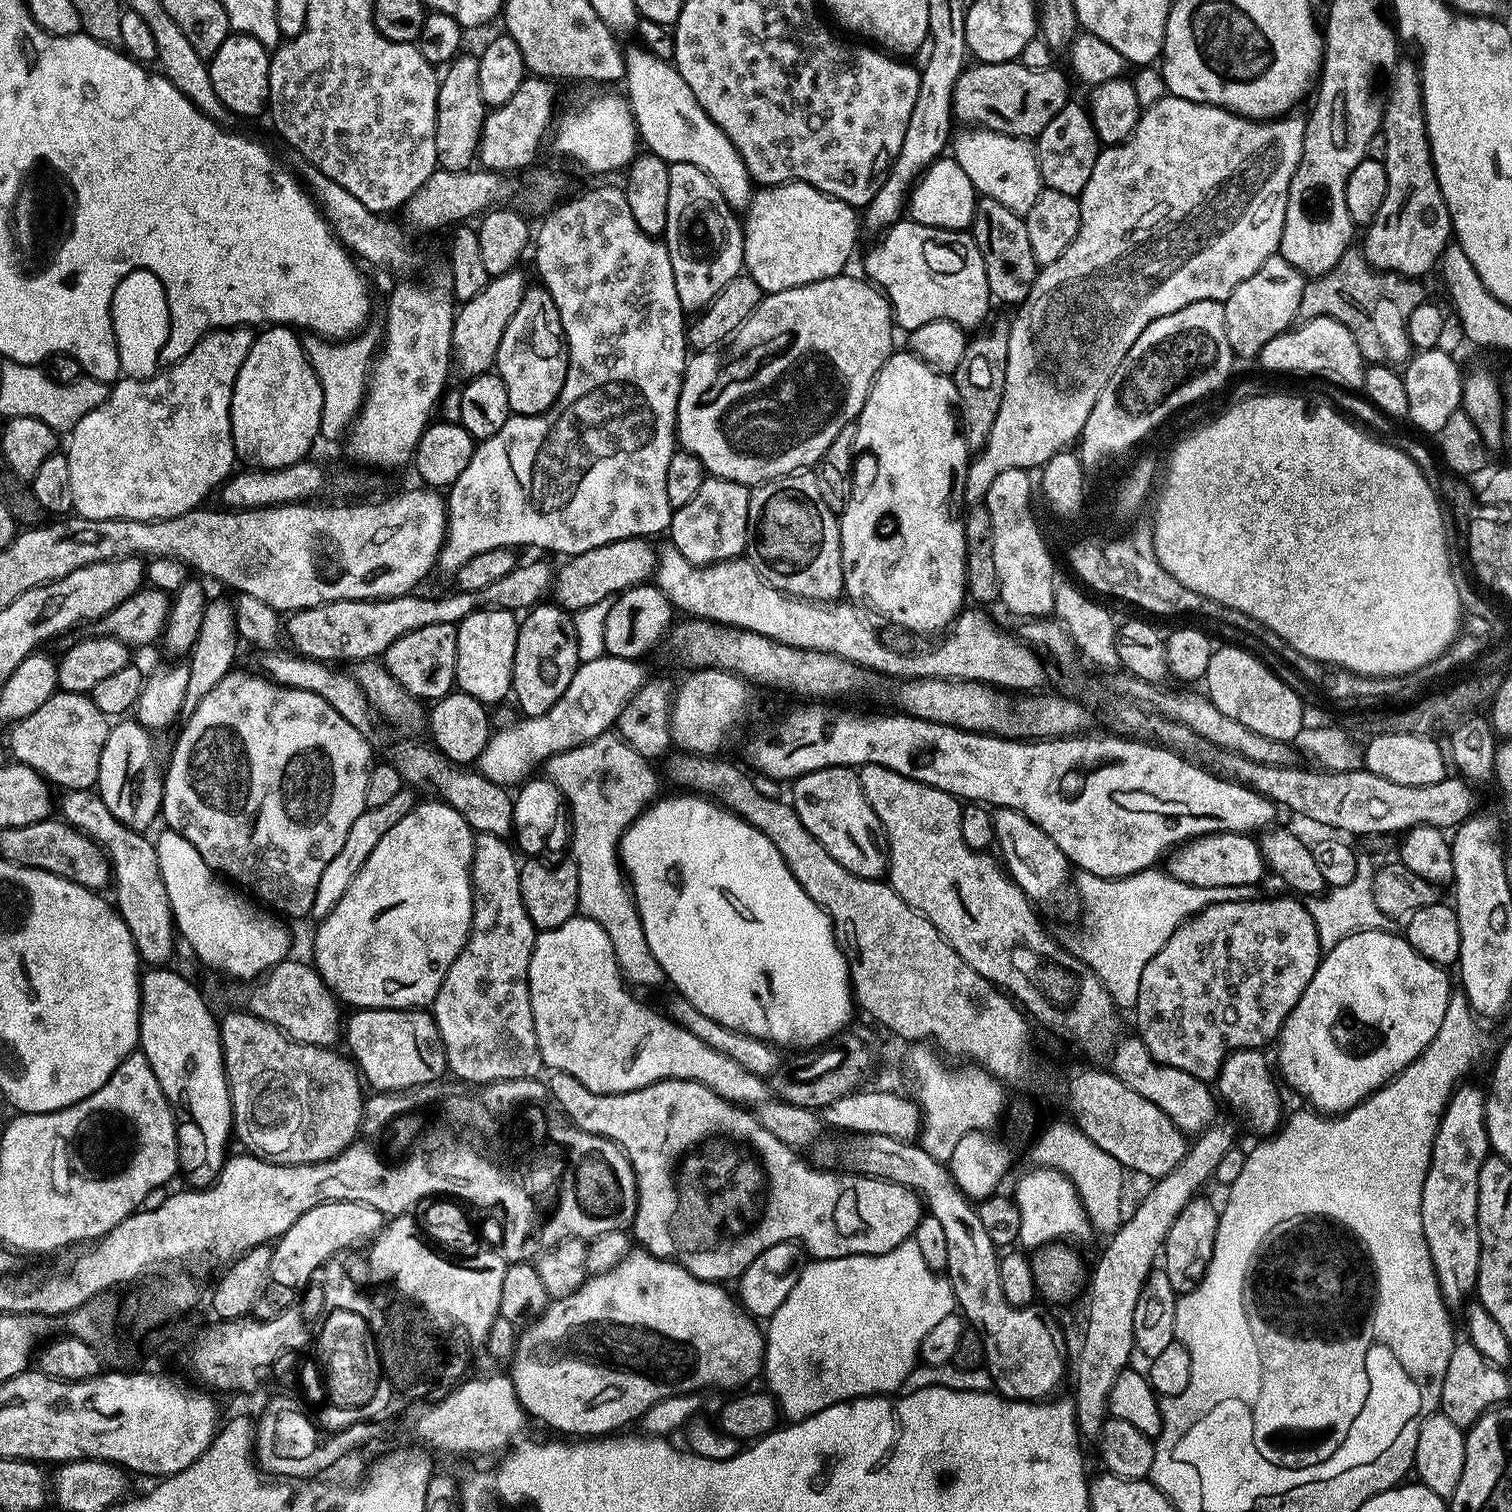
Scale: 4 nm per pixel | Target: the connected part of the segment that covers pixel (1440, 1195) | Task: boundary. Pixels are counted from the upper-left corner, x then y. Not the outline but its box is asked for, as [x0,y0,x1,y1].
[1422,1087,1490,1306]

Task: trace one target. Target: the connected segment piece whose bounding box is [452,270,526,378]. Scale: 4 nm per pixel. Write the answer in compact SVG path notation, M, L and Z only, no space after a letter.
M513 270L502 276L491 277L486 290L482 290L478 298L472 298L470 302L459 305L455 313L456 321L452 327L452 347L455 363L457 365L460 363L465 377L481 376L484 372L493 371L502 334L506 334L506 326L510 318L514 318L525 291L523 274L520 270Z

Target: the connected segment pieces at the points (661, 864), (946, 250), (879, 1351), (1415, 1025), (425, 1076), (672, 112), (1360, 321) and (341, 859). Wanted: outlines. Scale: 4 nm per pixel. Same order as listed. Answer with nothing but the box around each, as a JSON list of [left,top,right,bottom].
[[618,794,854,1048],[863,218,994,334],[763,1238,954,1421],[1276,928,1454,1114],[342,1008,448,1093],[622,48,754,210],[1300,247,1425,366],[311,790,414,917]]

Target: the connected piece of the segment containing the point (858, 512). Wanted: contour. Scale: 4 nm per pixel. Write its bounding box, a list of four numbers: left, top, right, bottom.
[838,350,970,634]

